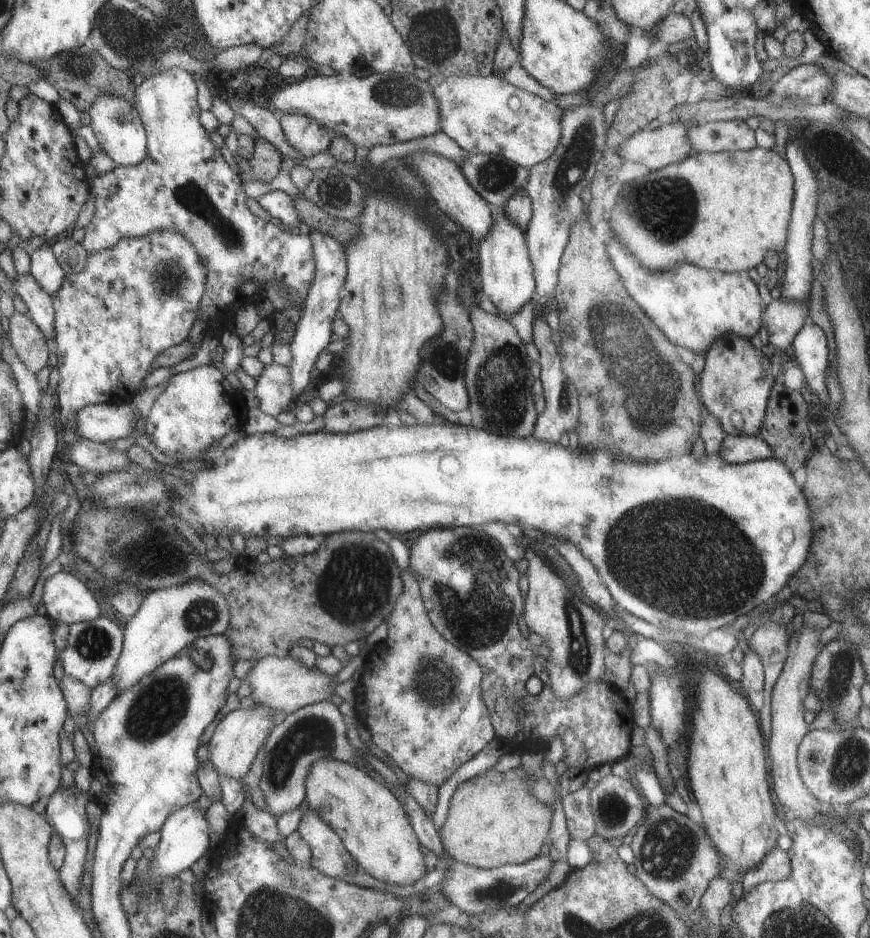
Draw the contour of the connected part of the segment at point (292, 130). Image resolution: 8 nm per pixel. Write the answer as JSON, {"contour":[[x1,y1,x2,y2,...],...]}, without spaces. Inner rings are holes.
{"contour":[[283,113,279,119,287,142,297,152,301,152,304,158,329,148,332,134,316,120,305,115,289,113]]}

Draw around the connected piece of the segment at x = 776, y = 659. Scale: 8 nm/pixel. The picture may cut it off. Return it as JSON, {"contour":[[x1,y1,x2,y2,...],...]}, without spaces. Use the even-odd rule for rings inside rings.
{"contour":[[769,620,761,623,747,640,749,650,755,651,764,670,764,685,761,690,763,708,756,711,759,718,769,718,770,692,788,653,787,640,784,628]]}

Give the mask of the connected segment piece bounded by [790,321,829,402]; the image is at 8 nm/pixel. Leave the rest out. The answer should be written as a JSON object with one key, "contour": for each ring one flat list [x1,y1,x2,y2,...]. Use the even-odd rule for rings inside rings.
{"contour":[[808,321,797,332,790,345,795,360,794,364,802,370,804,382,821,402,826,402,827,399,823,373,828,363,827,354,829,354,829,350,825,340,823,330]]}

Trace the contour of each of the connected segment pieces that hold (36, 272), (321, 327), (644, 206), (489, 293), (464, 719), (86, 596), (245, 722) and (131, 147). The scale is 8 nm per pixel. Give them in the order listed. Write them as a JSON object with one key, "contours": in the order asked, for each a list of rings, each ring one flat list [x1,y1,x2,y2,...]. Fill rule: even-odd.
{"contours":[[[43,244,32,253,31,274,38,280,38,283,51,294,56,293,63,286,65,270,61,268,59,260,53,254,50,244]],[[317,229,308,230,308,234,311,238,311,244,313,244,315,268,313,282,306,294,301,318,294,326,295,335,289,341,293,359,287,368,292,384,293,400,305,390,305,386,309,382,309,371,314,365,317,354,331,341,332,320,338,312,342,285,346,279,346,260,343,245,339,244,331,235,322,233]],[[755,146,746,151,735,151,734,153,725,151,718,153,693,152,681,162,671,163,656,171,651,171,646,176,632,179,631,182,625,181,621,190,617,192,613,208,605,214,606,224,608,230,611,230,611,236,622,243,631,254,634,254,644,267,651,270,666,269,671,264,691,262,698,267,724,273,748,271,750,268,755,268,766,257,765,252,776,251,778,253,785,249,785,234,788,234,787,224,790,224,789,210,791,210,791,200,794,200,794,176,791,176,793,171,789,170,789,167,786,159,781,158,772,148,764,149]],[[503,207,493,210,494,224,486,237,479,241,478,273,481,278,480,292,489,298,497,314,509,319,523,306,534,292,534,269,527,256,525,231,503,214]],[[408,566,402,570,400,578,402,591,386,618,387,635,368,648,361,667,360,682,365,688,365,701,359,702,355,710,357,714,363,714,372,743,385,752,395,766,411,779,439,786,493,738,494,728,491,728,487,707,481,697,482,667,438,633,428,618,417,579]],[[59,571,43,586,41,608,55,622,74,625,101,617,93,591,77,576]],[[254,702,250,708,239,707,230,710,217,723,211,738,208,739,208,759,219,776,224,774,236,781,241,781,249,770,259,746,273,728,271,711,273,710,269,707]],[[103,95,97,98,89,111,99,148,105,150,118,165,137,165,146,157,146,129,131,103,115,95]]]}

